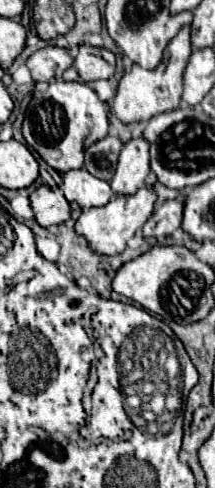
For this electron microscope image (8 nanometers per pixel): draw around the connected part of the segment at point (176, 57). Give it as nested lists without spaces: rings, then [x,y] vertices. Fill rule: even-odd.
[[[185,25],[185,29],[181,29],[181,33],[177,33],[177,37],[173,37],[173,41],[169,41],[169,45],[165,47],[165,57],[161,59],[161,65],[157,65],[157,69],[141,69],[141,65],[131,65],[131,69],[123,73],[117,87],[113,113],[123,123],[133,123],[177,109],[183,93],[183,71],[191,51],[193,49],[189,45],[189,25]]]

